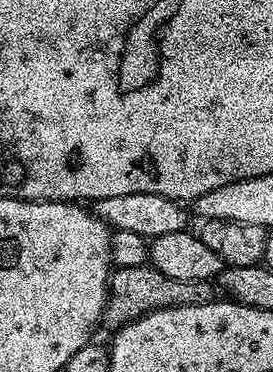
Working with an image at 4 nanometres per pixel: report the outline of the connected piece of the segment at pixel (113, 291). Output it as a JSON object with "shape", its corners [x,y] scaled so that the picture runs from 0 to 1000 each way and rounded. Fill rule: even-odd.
{"shape":[[[549,707],[520,710],[513,720],[421,720],[392,769],[392,823],[377,831],[374,868],[396,871],[407,887],[432,887],[593,828],[751,823],[791,801],[791,766],[766,753],[663,758],[663,747],[619,747],[619,737],[590,737],[590,726],[557,720]]]}

